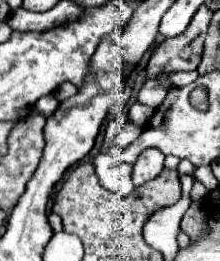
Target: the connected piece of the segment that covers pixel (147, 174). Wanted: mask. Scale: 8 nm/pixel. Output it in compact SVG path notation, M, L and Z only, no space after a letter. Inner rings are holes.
M150 148L150 150L142 152L138 156L138 160L134 162L134 170L132 170L134 186L154 180L162 172L162 168L164 168L164 154L158 152L158 148Z

